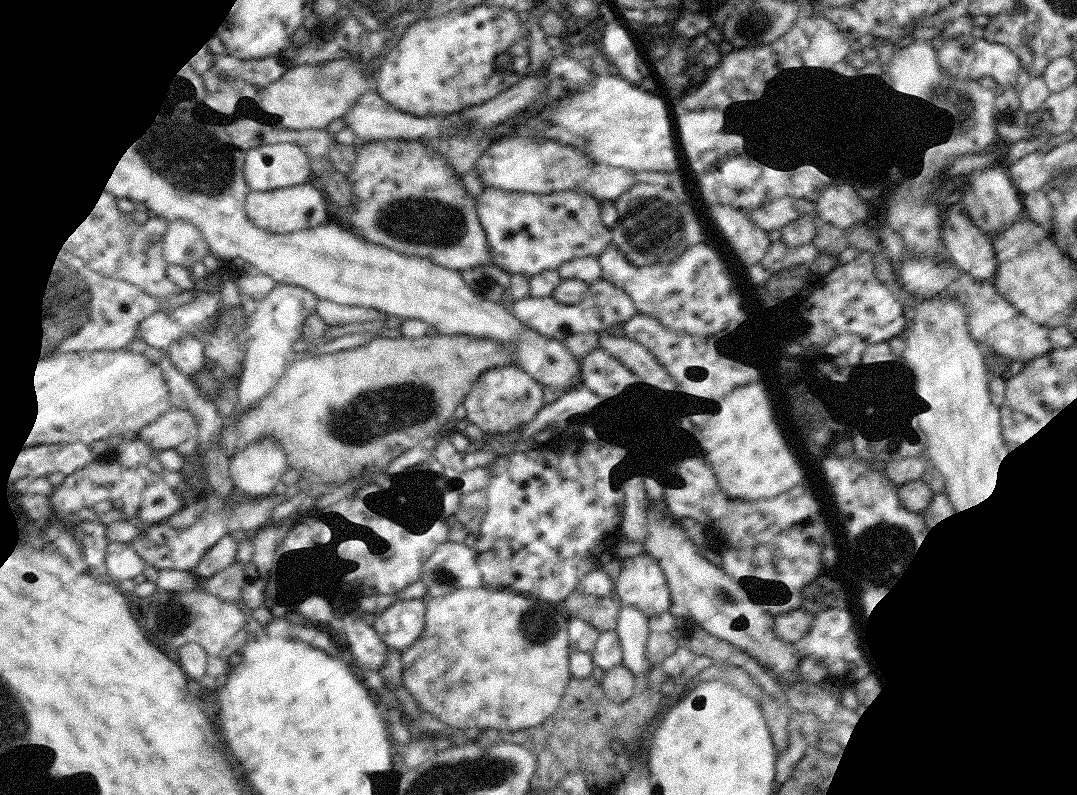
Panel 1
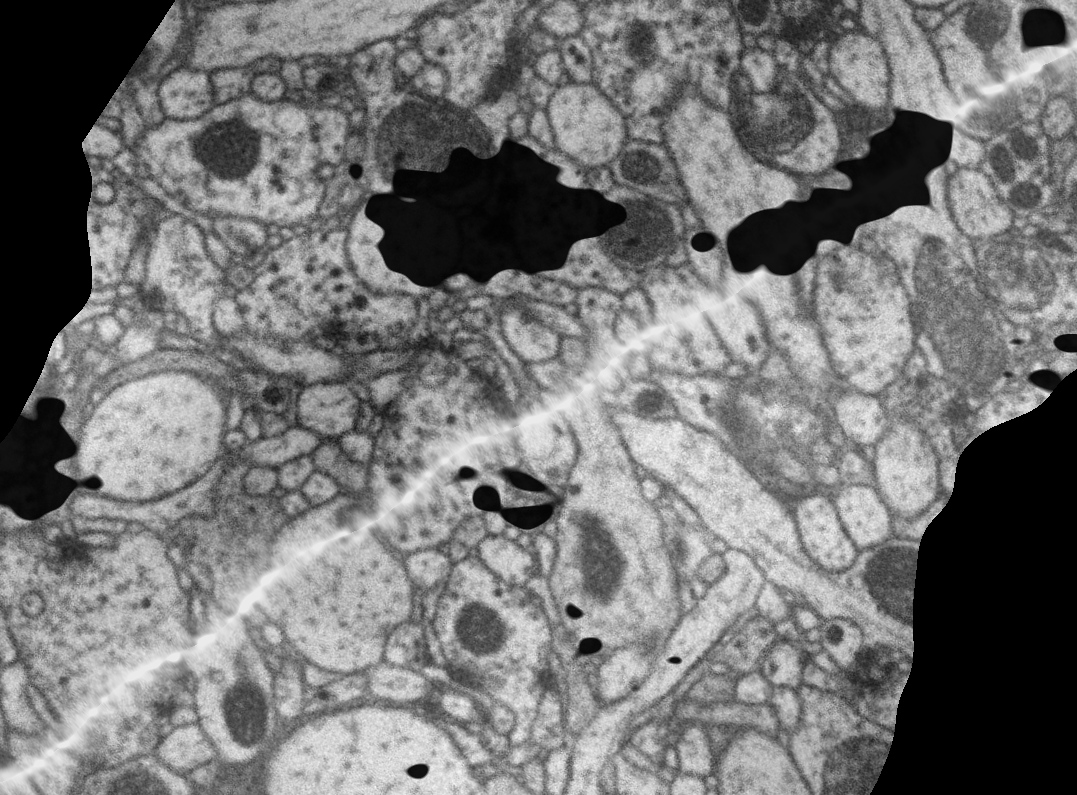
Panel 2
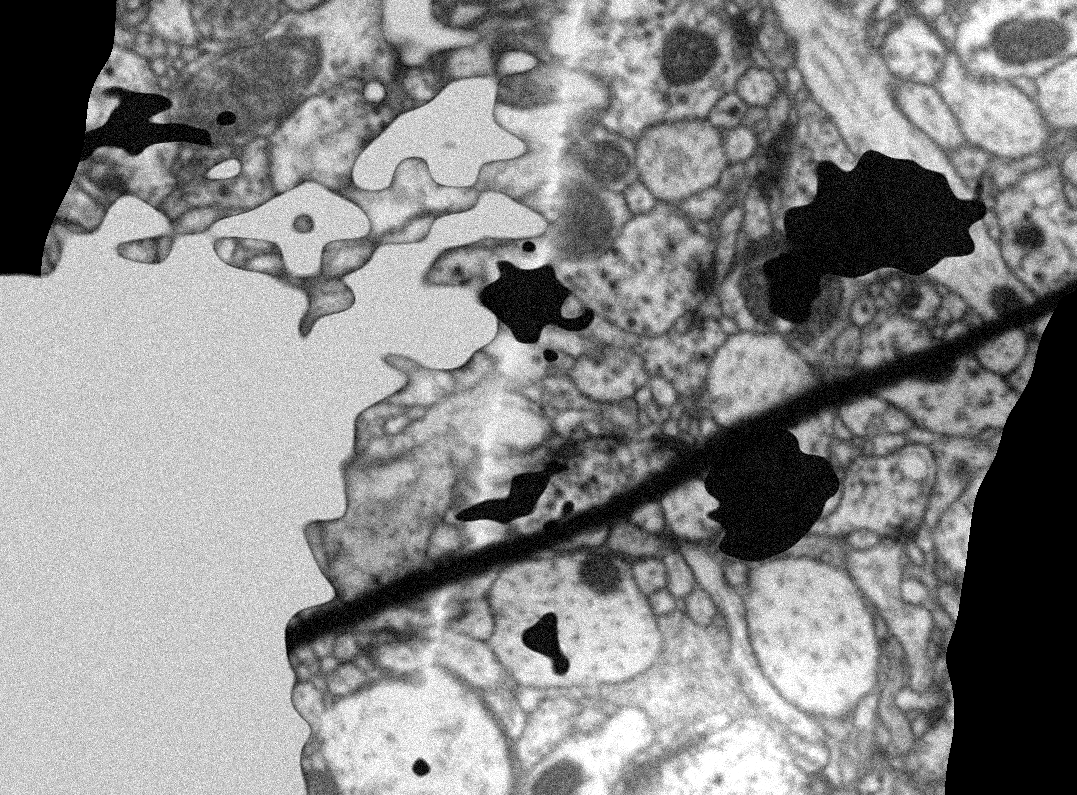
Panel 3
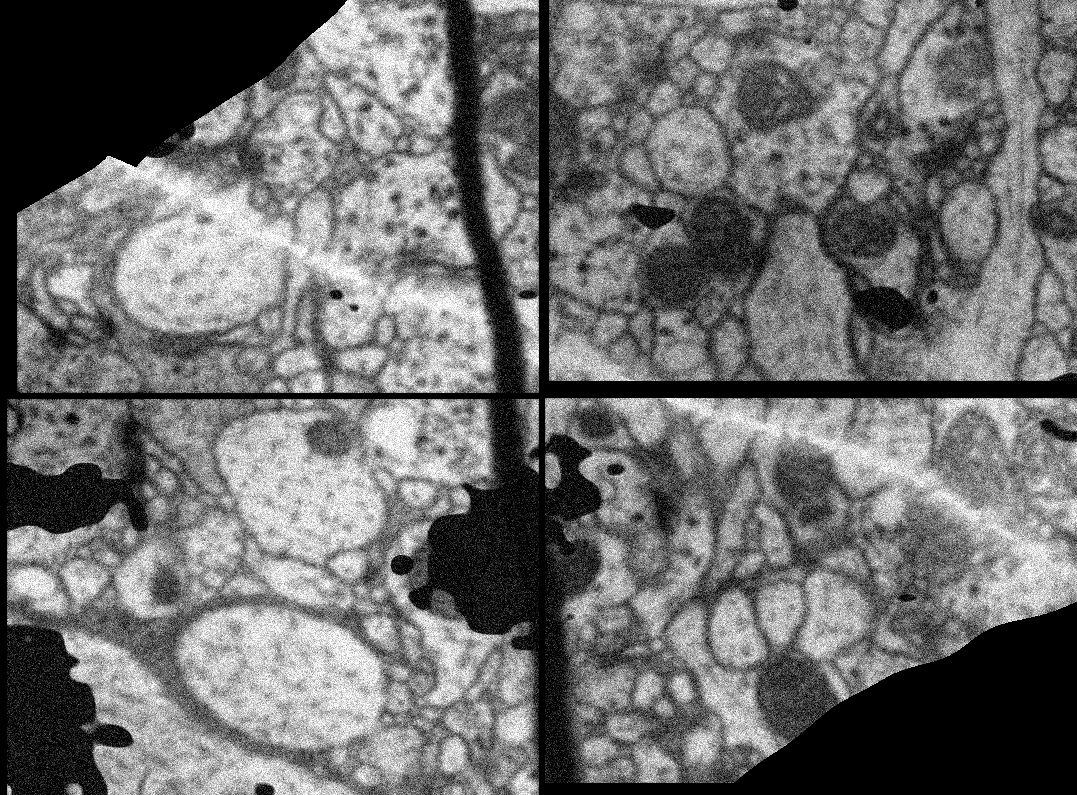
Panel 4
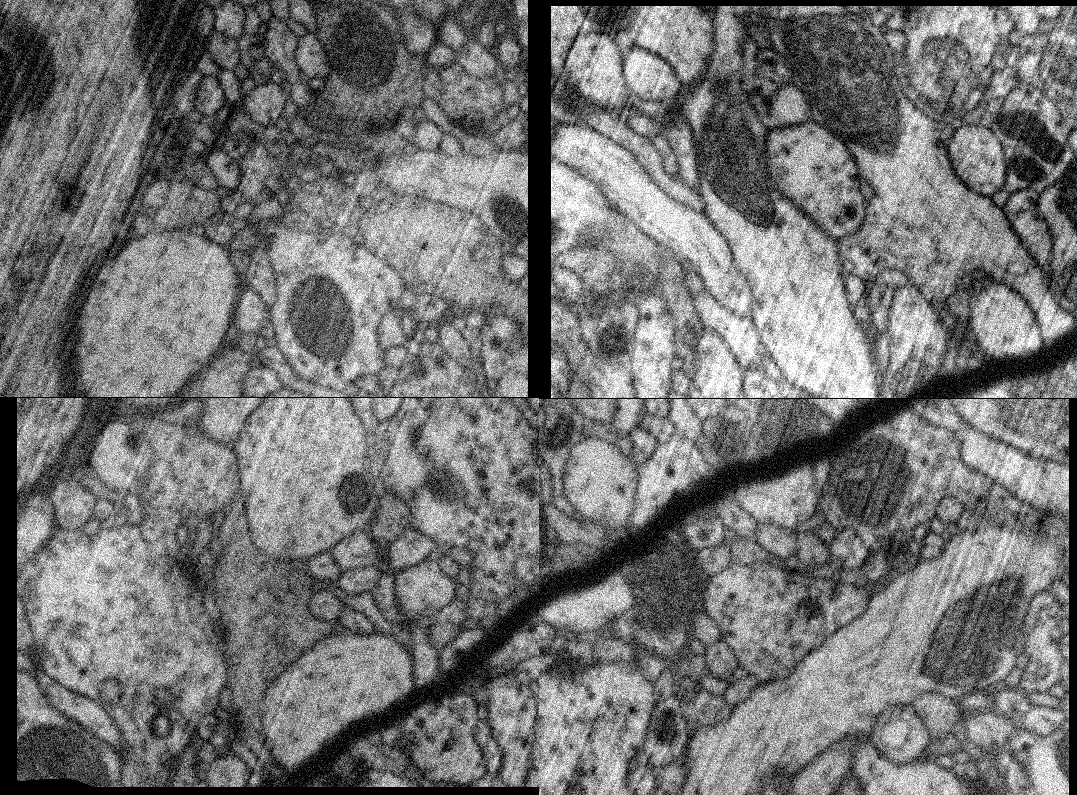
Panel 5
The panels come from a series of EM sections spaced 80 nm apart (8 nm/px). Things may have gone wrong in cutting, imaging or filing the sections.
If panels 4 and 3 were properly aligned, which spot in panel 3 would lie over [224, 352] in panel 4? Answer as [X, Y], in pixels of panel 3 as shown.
[723, 633]

